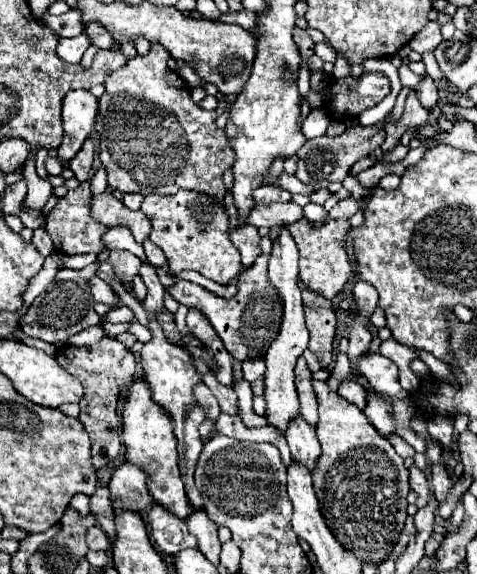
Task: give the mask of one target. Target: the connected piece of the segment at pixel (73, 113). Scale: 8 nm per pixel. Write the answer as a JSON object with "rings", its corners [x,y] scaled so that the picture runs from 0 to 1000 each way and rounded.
{"rings":[[[176,153],[147,157],[130,185],[134,244],[122,258],[122,275],[151,279],[172,258],[176,244],[189,237],[205,202],[205,171]]]}

